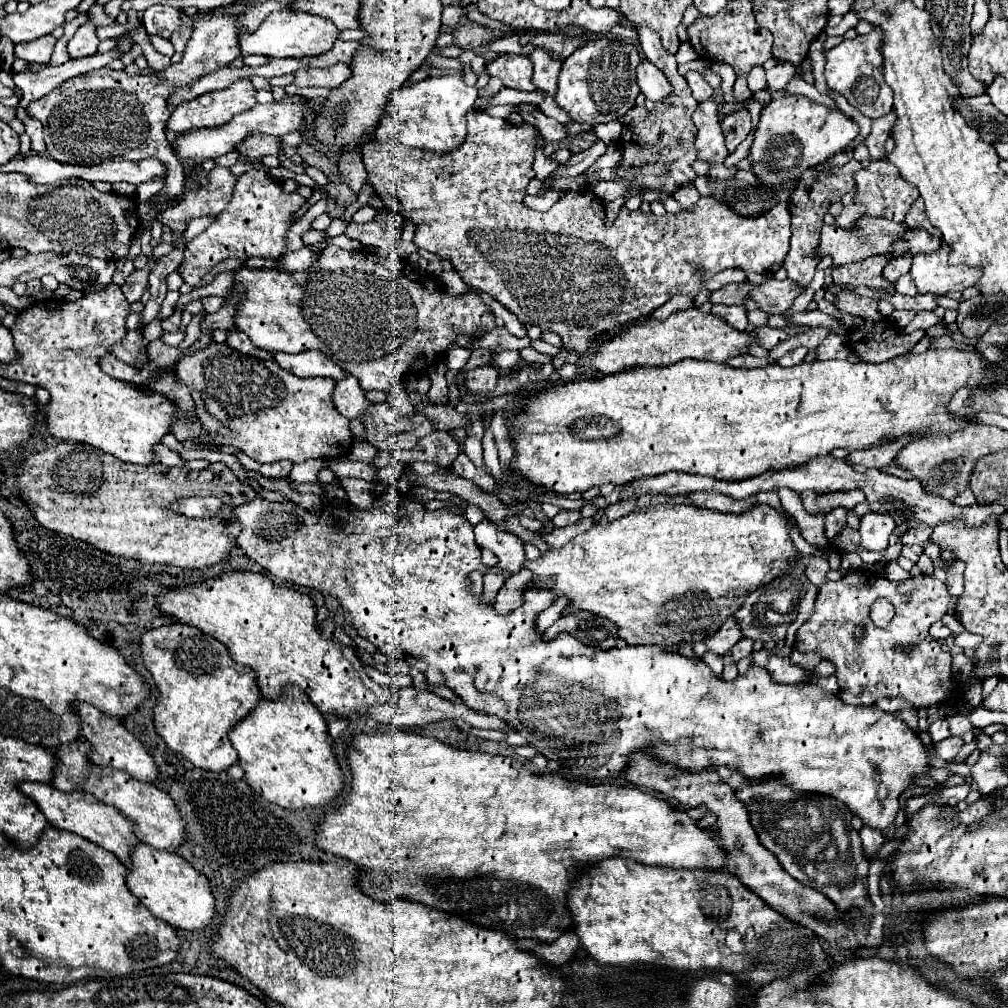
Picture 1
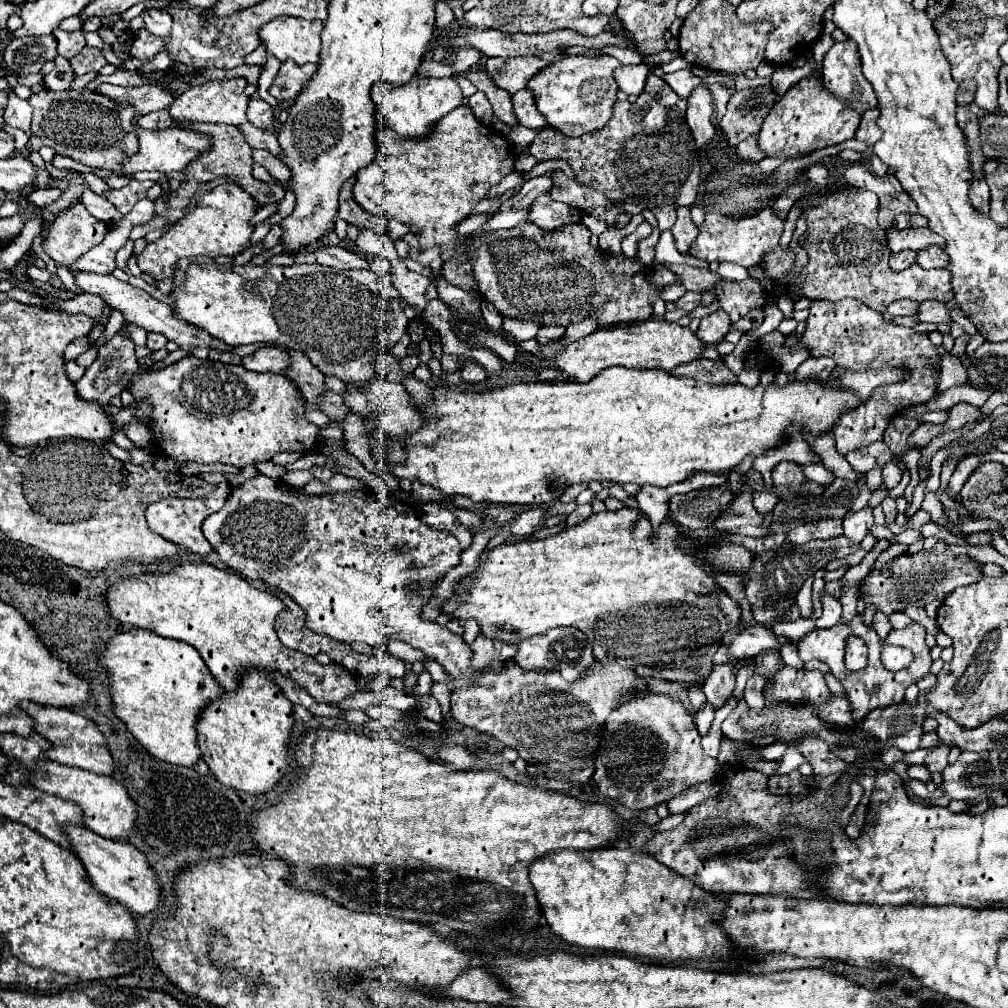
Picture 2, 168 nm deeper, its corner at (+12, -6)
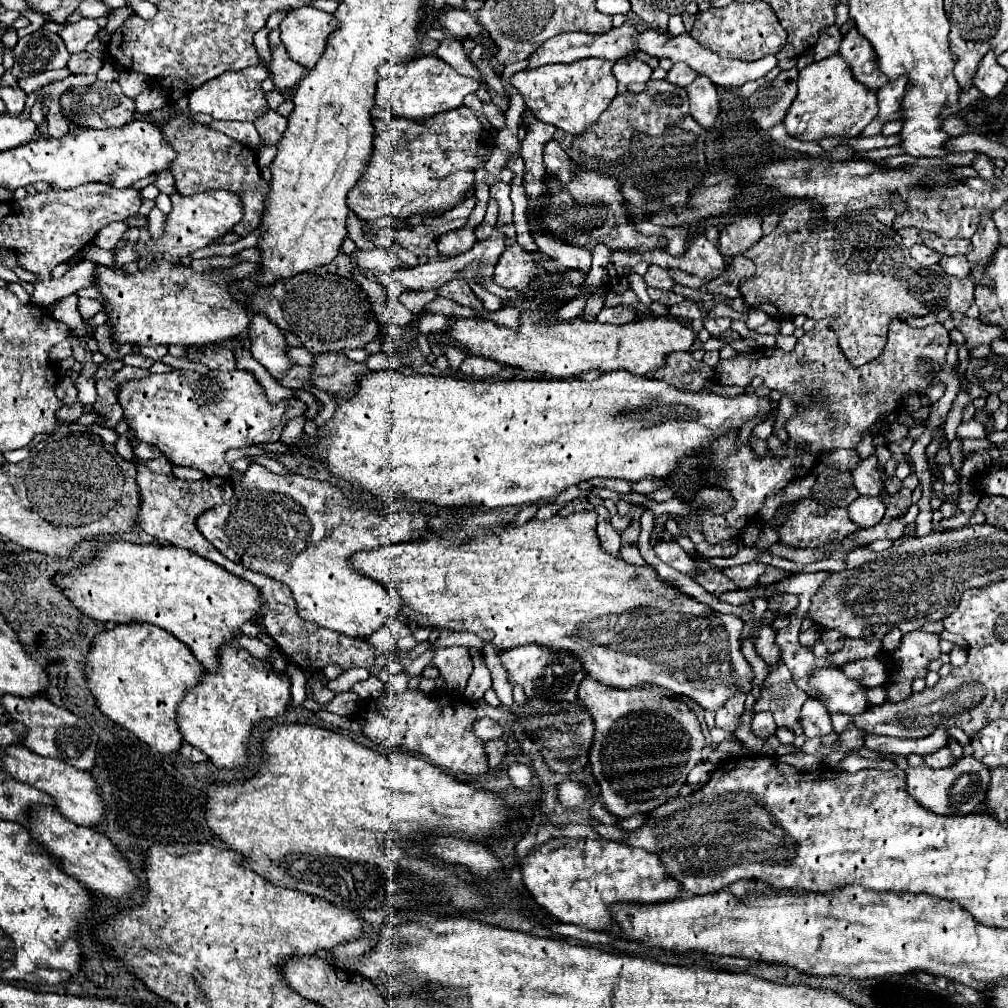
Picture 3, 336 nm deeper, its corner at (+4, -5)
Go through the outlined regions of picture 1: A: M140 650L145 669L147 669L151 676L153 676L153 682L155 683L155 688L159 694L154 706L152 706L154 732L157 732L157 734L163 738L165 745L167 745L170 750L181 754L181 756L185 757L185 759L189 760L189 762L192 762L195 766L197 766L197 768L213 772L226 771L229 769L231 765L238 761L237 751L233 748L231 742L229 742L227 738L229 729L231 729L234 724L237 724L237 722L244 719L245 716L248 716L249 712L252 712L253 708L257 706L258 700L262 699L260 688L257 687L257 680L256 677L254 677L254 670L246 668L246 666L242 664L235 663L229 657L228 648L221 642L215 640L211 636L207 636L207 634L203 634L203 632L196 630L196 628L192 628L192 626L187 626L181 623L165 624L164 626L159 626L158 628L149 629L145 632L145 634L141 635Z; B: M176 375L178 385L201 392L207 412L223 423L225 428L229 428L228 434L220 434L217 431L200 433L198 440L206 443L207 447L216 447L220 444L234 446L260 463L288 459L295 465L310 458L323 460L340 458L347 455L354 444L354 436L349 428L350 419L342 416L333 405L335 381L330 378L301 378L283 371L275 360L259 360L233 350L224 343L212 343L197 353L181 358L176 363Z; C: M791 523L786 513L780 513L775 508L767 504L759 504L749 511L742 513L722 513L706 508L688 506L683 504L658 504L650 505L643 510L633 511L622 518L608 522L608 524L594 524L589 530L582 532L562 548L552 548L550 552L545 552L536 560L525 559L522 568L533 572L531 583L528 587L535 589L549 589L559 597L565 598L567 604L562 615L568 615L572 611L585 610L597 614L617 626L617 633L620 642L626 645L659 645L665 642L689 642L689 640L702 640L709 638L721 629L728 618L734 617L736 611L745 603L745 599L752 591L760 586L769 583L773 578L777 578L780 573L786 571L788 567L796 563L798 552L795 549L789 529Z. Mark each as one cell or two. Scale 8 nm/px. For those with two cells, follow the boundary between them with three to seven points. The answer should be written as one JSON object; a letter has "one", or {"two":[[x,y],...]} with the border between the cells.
{"A":"one","B":"one","C":"one"}

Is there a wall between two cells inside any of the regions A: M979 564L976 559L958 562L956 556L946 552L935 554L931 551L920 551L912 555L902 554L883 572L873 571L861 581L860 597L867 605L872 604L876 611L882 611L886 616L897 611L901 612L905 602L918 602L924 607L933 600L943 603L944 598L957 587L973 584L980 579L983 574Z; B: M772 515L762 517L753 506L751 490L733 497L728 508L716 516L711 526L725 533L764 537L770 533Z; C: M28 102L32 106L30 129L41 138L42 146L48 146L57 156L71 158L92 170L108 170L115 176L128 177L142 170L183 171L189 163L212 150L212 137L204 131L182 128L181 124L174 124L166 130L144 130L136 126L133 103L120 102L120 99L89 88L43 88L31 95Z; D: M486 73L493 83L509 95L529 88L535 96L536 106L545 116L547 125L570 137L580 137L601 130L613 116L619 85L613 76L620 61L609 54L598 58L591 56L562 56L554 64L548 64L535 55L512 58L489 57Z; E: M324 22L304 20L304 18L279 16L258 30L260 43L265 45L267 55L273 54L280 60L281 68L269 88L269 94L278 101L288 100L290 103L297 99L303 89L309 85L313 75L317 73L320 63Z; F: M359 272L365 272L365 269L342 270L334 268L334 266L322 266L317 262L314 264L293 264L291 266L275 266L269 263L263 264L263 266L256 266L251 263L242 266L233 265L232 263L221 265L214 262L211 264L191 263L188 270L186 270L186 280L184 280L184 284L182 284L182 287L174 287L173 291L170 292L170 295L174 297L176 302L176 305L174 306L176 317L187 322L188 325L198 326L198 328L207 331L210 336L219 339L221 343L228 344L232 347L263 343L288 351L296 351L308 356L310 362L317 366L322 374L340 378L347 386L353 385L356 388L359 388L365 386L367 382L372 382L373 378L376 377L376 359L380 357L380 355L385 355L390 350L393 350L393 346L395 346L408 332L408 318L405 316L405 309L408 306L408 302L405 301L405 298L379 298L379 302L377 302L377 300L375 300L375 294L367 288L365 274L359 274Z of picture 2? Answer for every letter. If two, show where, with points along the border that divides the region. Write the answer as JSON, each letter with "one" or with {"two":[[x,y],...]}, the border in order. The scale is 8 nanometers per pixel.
{"A":"one","B":"one","C":{"two":[[136,126],[138,149],[121,167],[124,174]]},"D":{"two":[[548,65],[543,67],[529,81],[526,85],[527,87]]},"E":{"two":[[282,62],[289,59],[297,64],[318,63]]},"F":"one"}

